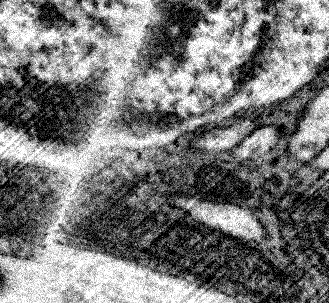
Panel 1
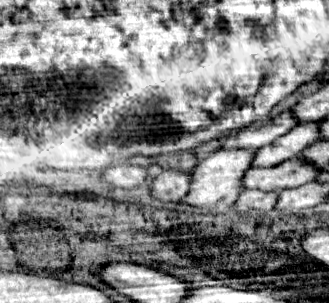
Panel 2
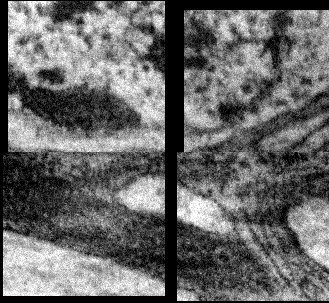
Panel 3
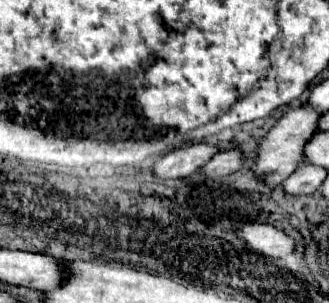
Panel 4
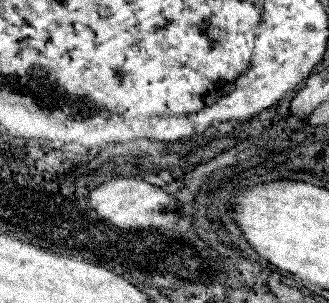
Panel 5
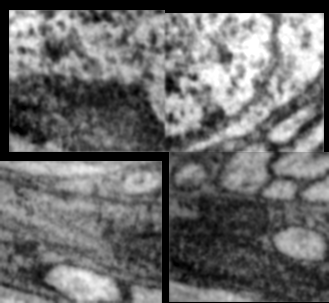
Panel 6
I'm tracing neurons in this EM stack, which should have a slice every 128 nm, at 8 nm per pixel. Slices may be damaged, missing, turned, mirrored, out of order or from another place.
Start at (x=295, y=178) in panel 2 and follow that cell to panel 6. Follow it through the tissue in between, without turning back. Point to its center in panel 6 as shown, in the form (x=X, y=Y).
(x=311, y=163)

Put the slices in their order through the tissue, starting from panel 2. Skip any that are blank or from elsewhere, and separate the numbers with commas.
2, 6, 4, 1, 3, 5

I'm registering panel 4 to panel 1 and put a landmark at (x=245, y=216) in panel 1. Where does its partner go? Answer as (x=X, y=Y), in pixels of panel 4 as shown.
(x=242, y=225)

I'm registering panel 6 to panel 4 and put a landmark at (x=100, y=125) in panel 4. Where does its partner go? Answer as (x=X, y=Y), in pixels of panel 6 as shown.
(x=108, y=135)

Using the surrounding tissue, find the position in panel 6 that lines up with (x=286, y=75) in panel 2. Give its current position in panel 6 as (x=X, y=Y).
(x=273, y=92)

